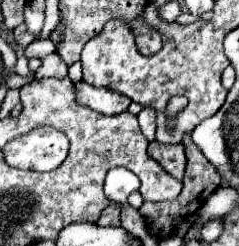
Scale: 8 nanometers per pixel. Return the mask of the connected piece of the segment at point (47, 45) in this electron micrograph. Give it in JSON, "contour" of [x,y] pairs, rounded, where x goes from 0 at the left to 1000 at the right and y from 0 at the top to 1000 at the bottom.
{"contour":[[[155,154],[96,203],[96,220],[113,236],[188,236],[188,228],[205,228],[205,211],[230,211],[230,179],[205,154],[197,163]]]}

